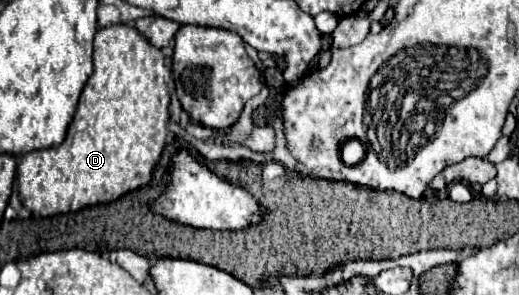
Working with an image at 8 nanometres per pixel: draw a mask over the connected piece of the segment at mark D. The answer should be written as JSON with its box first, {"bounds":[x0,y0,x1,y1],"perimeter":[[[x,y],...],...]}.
{"bounds":[18,23,172,217],"perimeter":[[[122,23],[98,29],[94,37],[94,73],[80,95],[80,103],[64,143],[50,149],[30,151],[20,159],[18,191],[22,205],[34,215],[48,217],[78,211],[96,203],[110,203],[148,185],[166,147],[170,121],[170,83],[172,73],[166,67],[164,53],[154,47],[144,33]]]}

